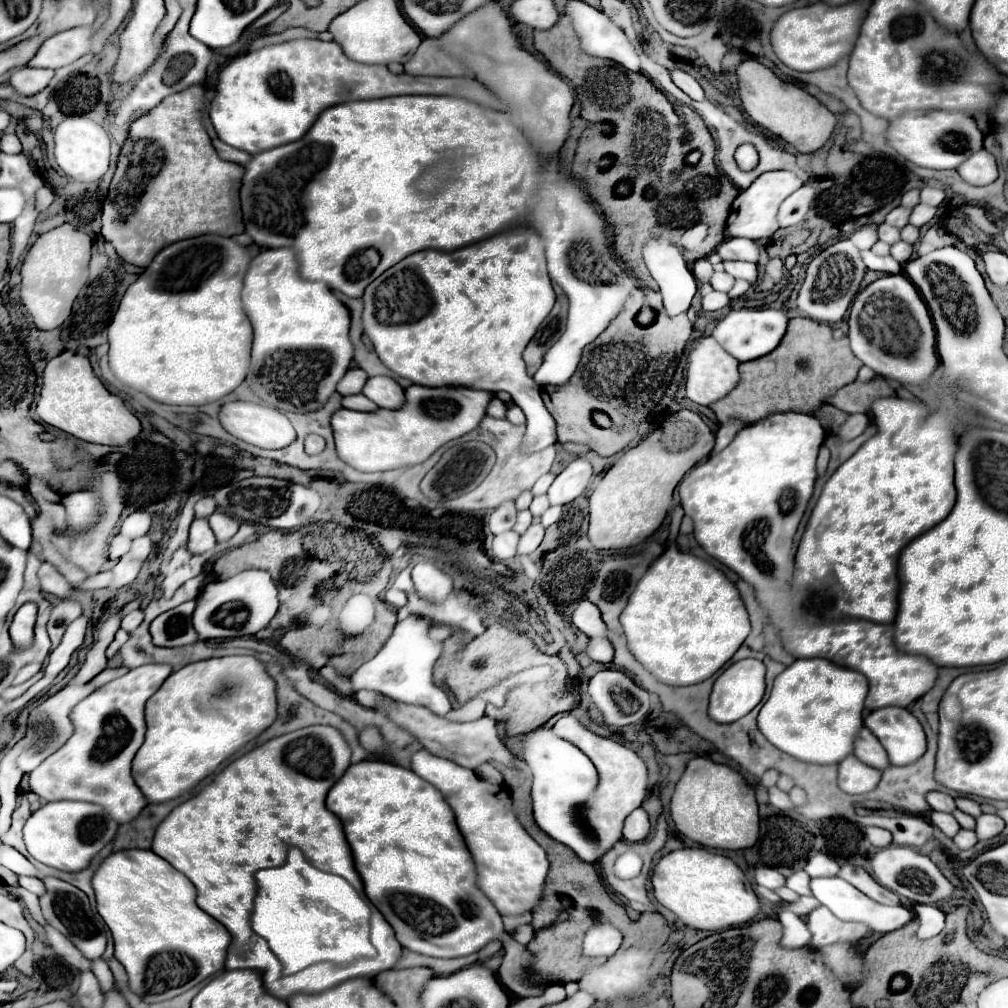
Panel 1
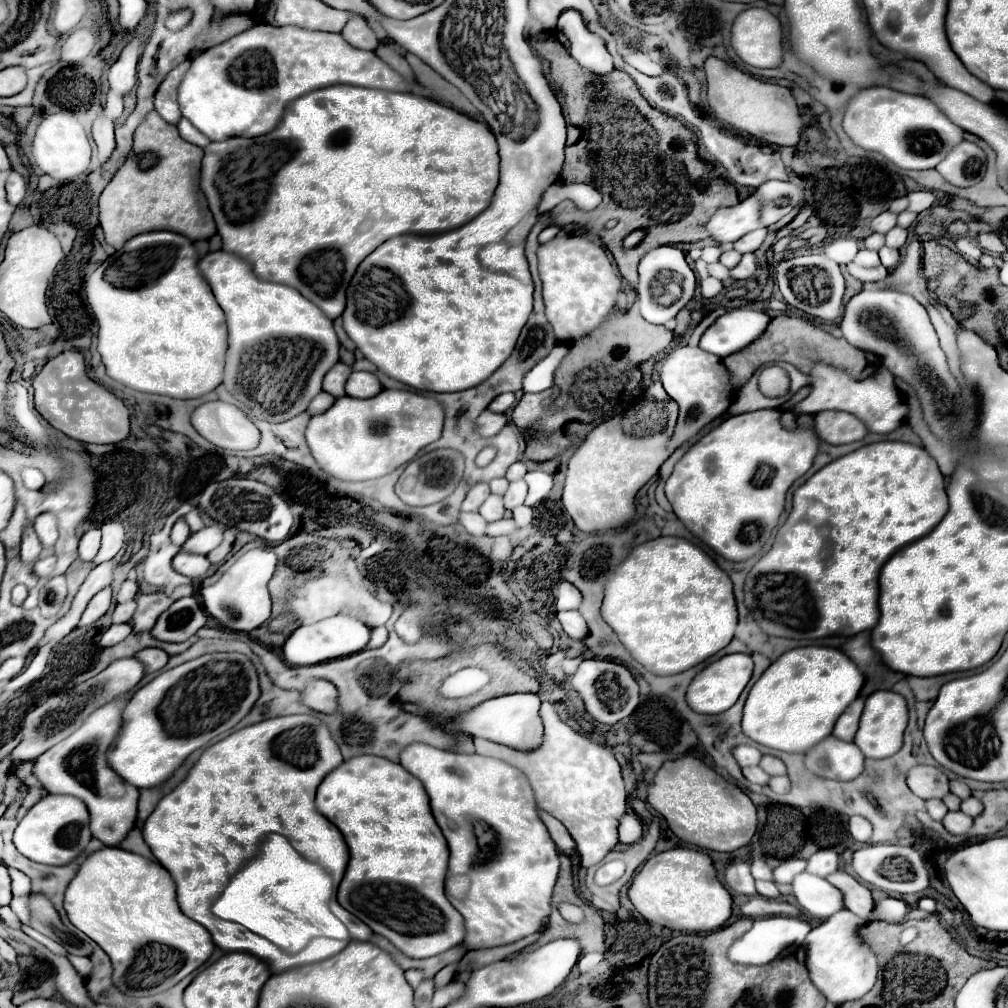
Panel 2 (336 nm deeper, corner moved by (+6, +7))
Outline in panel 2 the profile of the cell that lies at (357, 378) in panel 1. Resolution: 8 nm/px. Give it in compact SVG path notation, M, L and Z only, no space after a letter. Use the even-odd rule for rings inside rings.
M338 362L334 364L334 368L324 376L324 392L340 398L344 396L344 386L346 386L346 380L350 378L352 374L352 366L344 364L344 362Z

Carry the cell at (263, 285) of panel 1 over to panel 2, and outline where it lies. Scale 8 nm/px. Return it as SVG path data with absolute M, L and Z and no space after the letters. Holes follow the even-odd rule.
M224 250L206 254L200 260L198 268L212 286L212 292L220 302L222 310L226 312L230 332L228 336L230 350L226 358L228 370L234 368L234 348L250 348L256 342L264 342L264 338L280 338L280 334L288 334L288 338L312 338L316 344L320 344L322 352L326 352L326 372L338 362L340 344L332 320L320 308L316 308L314 302L308 302L308 298L296 292L296 288L256 278L248 262Z

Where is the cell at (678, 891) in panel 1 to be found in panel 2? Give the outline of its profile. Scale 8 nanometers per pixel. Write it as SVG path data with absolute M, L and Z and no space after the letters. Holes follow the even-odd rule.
M678 846L652 856L634 876L628 898L648 922L688 934L718 930L732 916L732 896L718 880L710 856L694 848Z

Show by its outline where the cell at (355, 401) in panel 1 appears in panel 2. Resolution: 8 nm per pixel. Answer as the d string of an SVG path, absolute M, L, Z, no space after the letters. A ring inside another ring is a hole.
M320 392L312 402L310 402L310 406L308 406L308 412L314 416L314 414L320 414L320 412L326 412L332 404L334 404L334 400L336 398L332 398L330 394L324 394L324 392Z

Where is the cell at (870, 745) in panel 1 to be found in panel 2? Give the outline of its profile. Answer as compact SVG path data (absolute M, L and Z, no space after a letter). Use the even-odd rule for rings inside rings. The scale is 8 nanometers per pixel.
M856 698L848 708L846 712L838 718L836 722L836 728L832 734L836 734L836 738L844 740L844 742L852 742L856 730L858 730L858 722L860 722L860 714L862 714L862 708L864 708L864 698Z

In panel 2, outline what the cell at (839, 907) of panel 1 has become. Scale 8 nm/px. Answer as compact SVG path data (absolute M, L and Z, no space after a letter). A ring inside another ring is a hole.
M802 872L792 882L798 904L812 916L830 918L844 908L844 896L826 878Z

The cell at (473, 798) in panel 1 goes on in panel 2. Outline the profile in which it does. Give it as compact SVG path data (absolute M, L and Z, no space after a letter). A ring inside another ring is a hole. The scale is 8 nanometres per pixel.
M410 744L406 746L402 752L400 752L400 764L410 772L414 774L426 788L428 796L430 796L430 806L432 806L432 812L434 812L434 818L442 830L442 834L446 836L448 840L448 846L450 846L450 868L448 868L448 878L446 878L446 894L448 894L448 900L452 902L452 906L464 916L466 920L466 938L464 938L464 946L468 950L478 950L478 948L494 948L494 946L504 946L504 944L512 944L524 936L530 936L534 932L540 930L542 926L542 920L550 916L550 898L552 898L552 888L556 884L556 876L558 876L558 850L556 850L556 844L554 840L550 838L546 826L542 824L542 820L538 818L538 812L536 812L536 804L514 804L514 802L520 802L524 800L524 794L532 794L532 788L526 780L526 776L516 770L514 766L502 762L502 760L496 760L496 758L486 758L486 756L480 756L480 754L460 754L460 752L452 752L452 750L438 750L434 746L428 746L428 744Z

